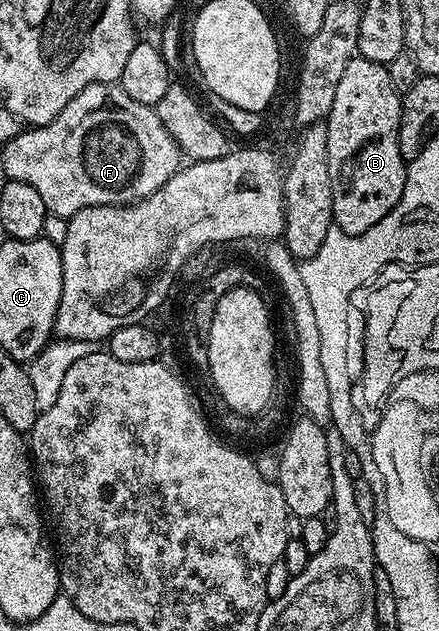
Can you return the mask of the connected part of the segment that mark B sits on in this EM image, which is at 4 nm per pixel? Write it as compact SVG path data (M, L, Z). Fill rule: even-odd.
M361 56L350 58L348 68L344 68L344 76L340 76L340 84L336 84L336 96L332 99L330 113L324 119L328 136L328 176L332 180L334 226L344 234L363 234L372 228L372 224L380 224L380 220L384 220L384 216L396 208L400 192L404 192L408 162L402 157L398 143L401 111L402 95L392 84L392 76L388 76L385 65Z

